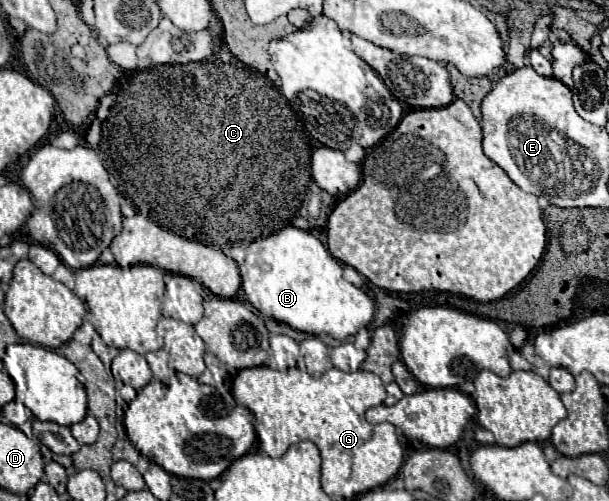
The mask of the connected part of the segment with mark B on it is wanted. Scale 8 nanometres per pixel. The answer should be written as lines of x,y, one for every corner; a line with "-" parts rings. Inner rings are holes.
285,227
261,241
253,241
239,269
247,301
261,315
287,323
297,331
311,335
325,333
337,341
345,341
373,319
375,305
359,289
365,285
364,277
351,266
346,265
343,270
343,263
317,237
297,227

